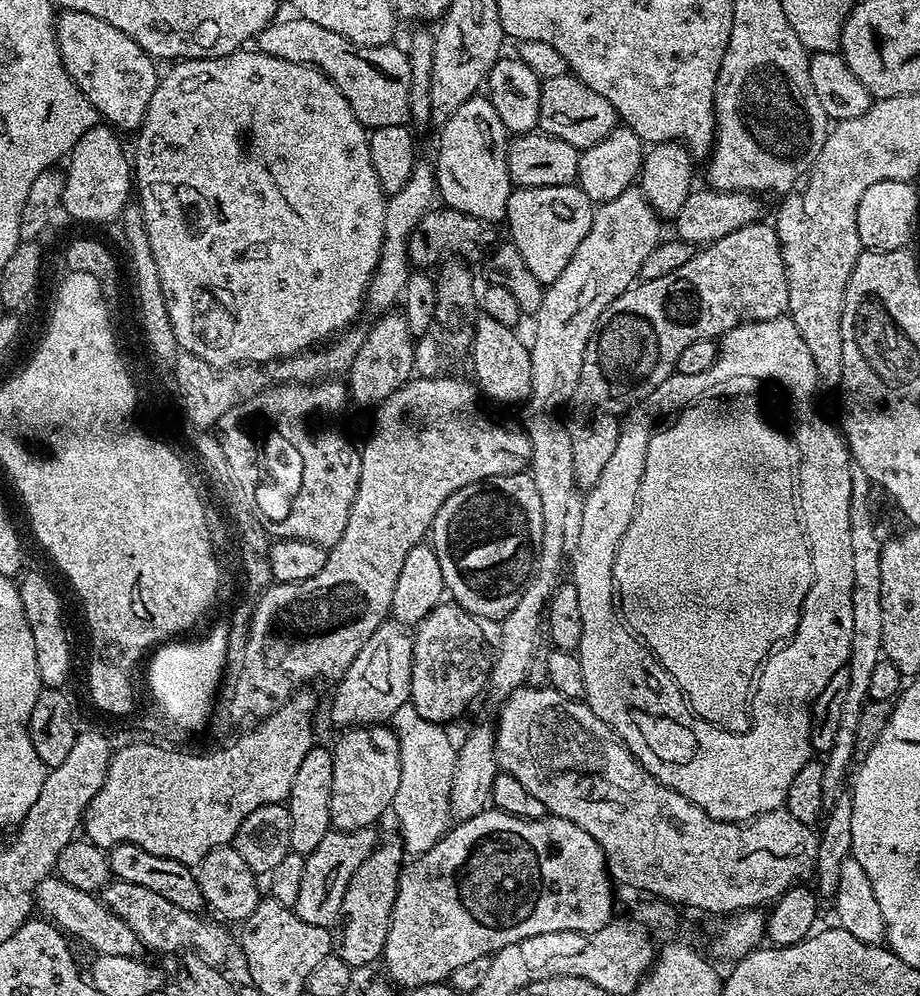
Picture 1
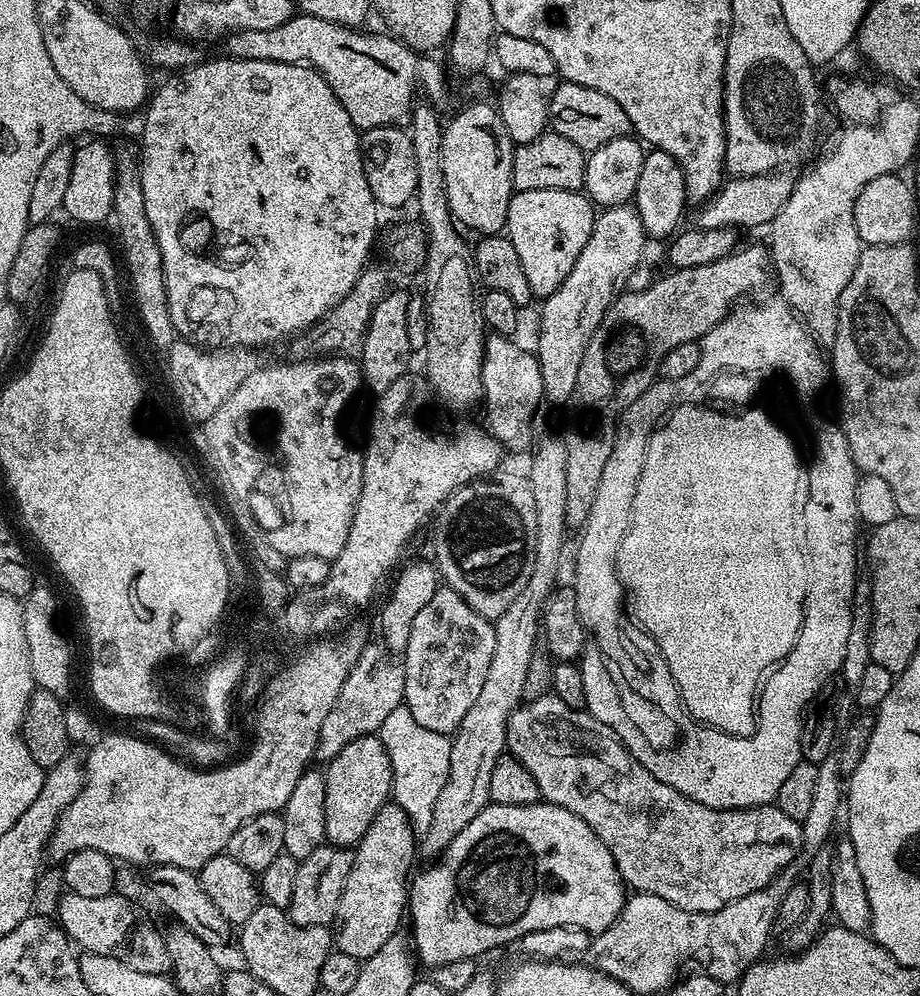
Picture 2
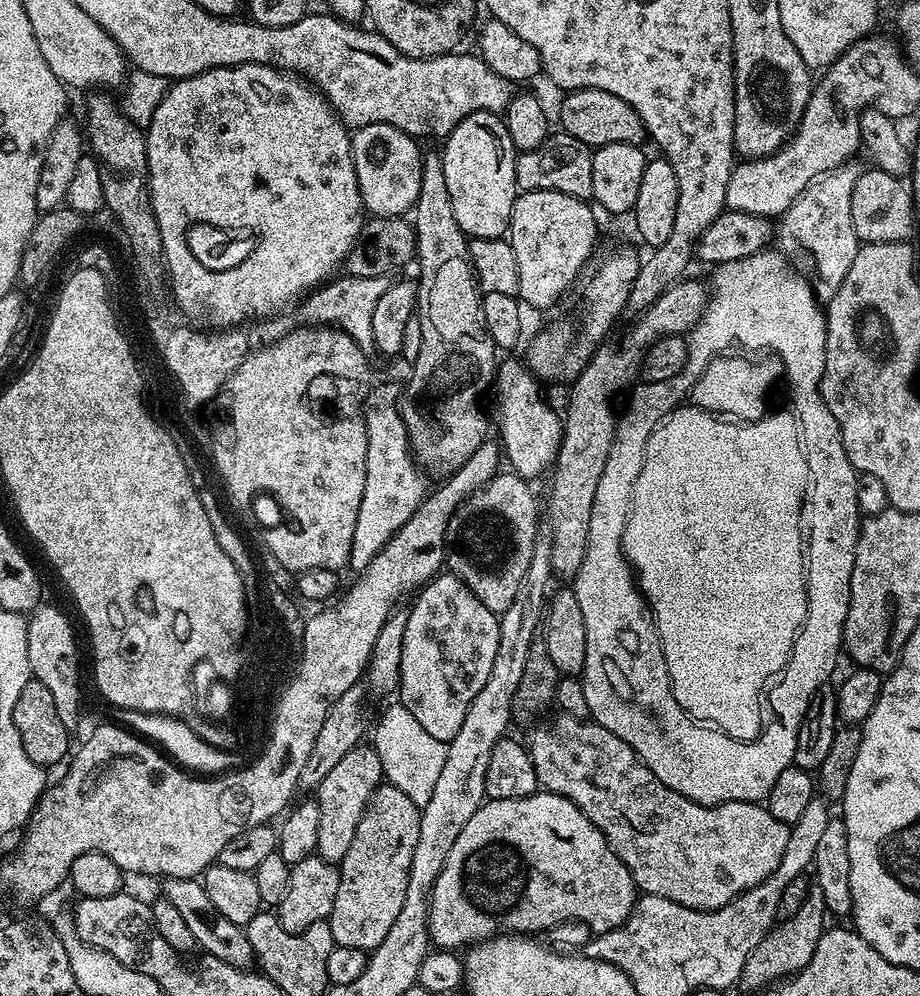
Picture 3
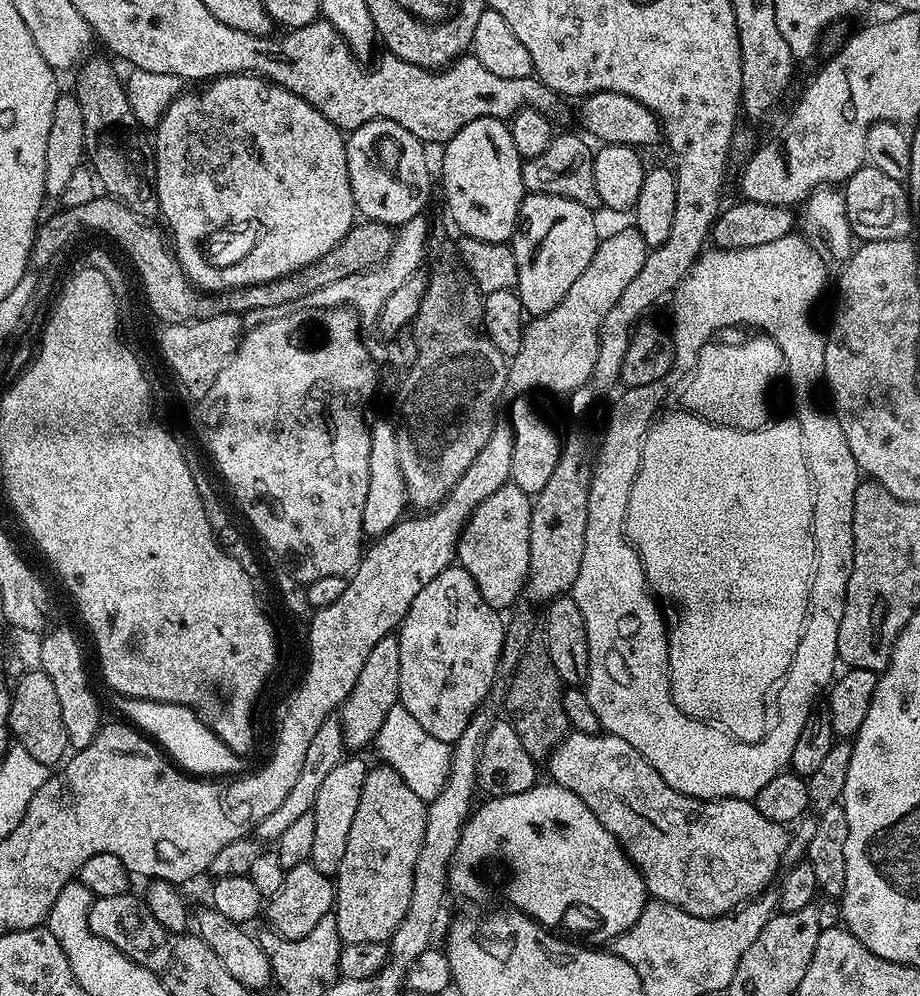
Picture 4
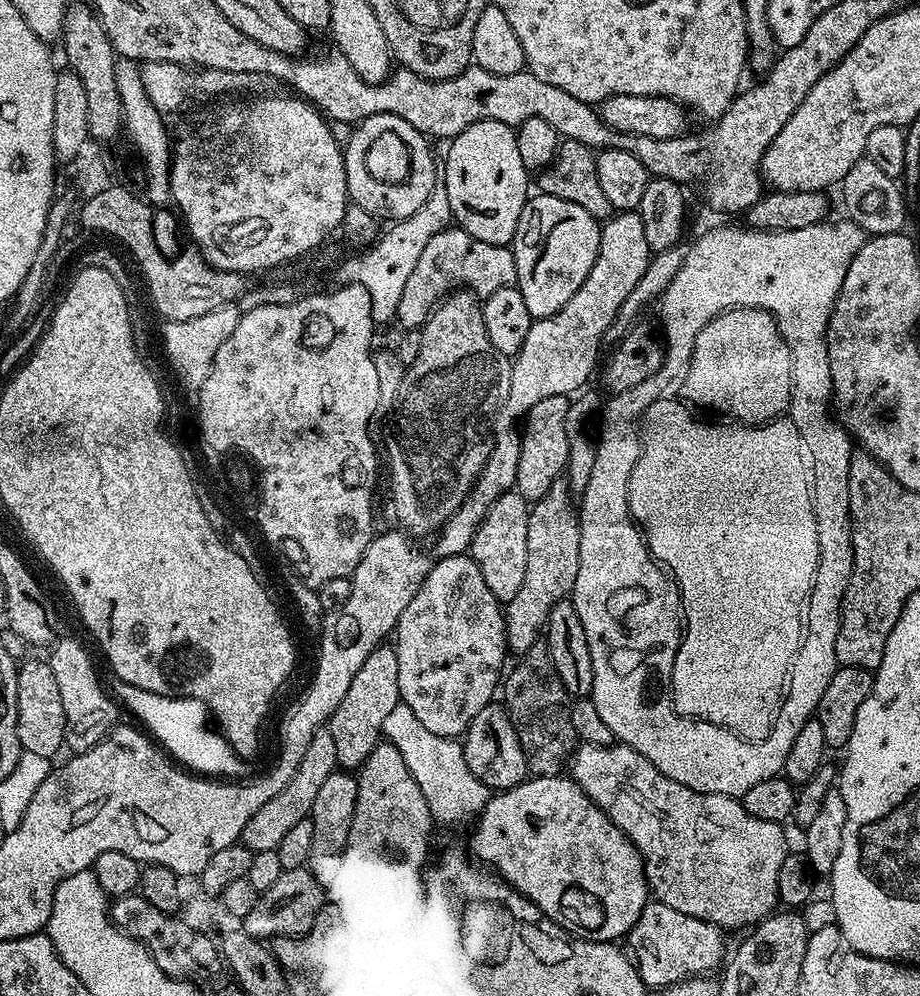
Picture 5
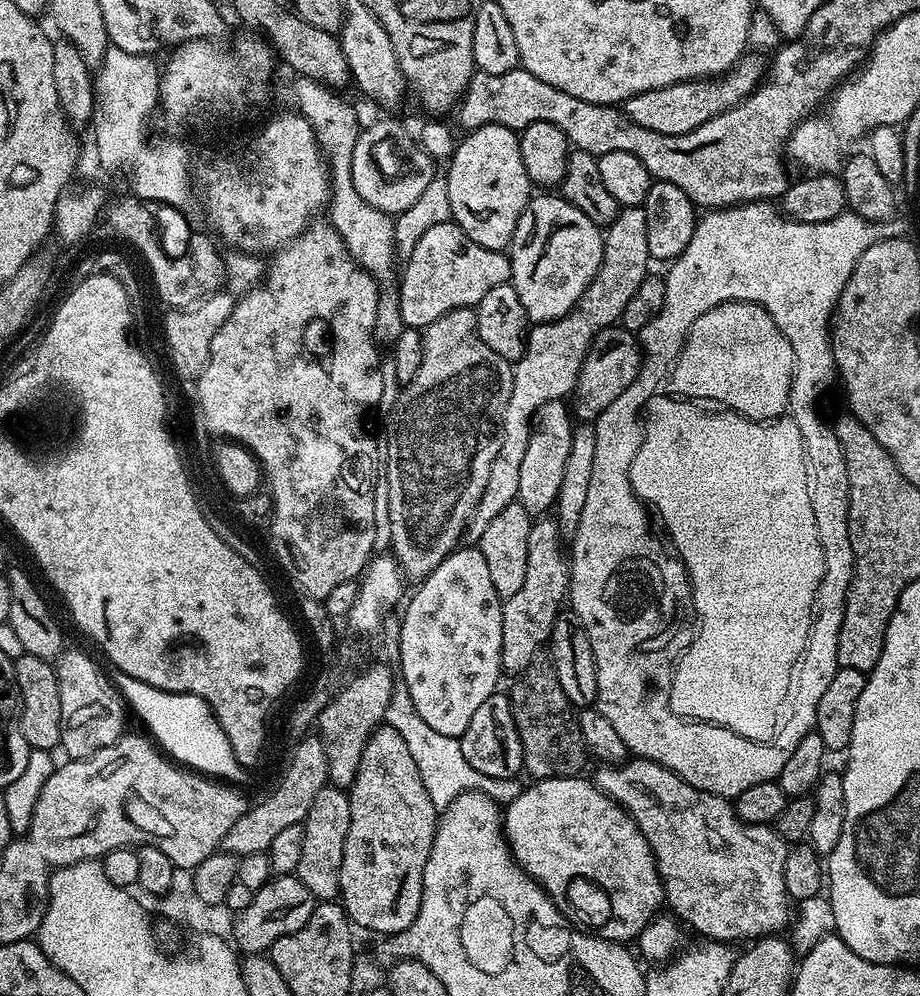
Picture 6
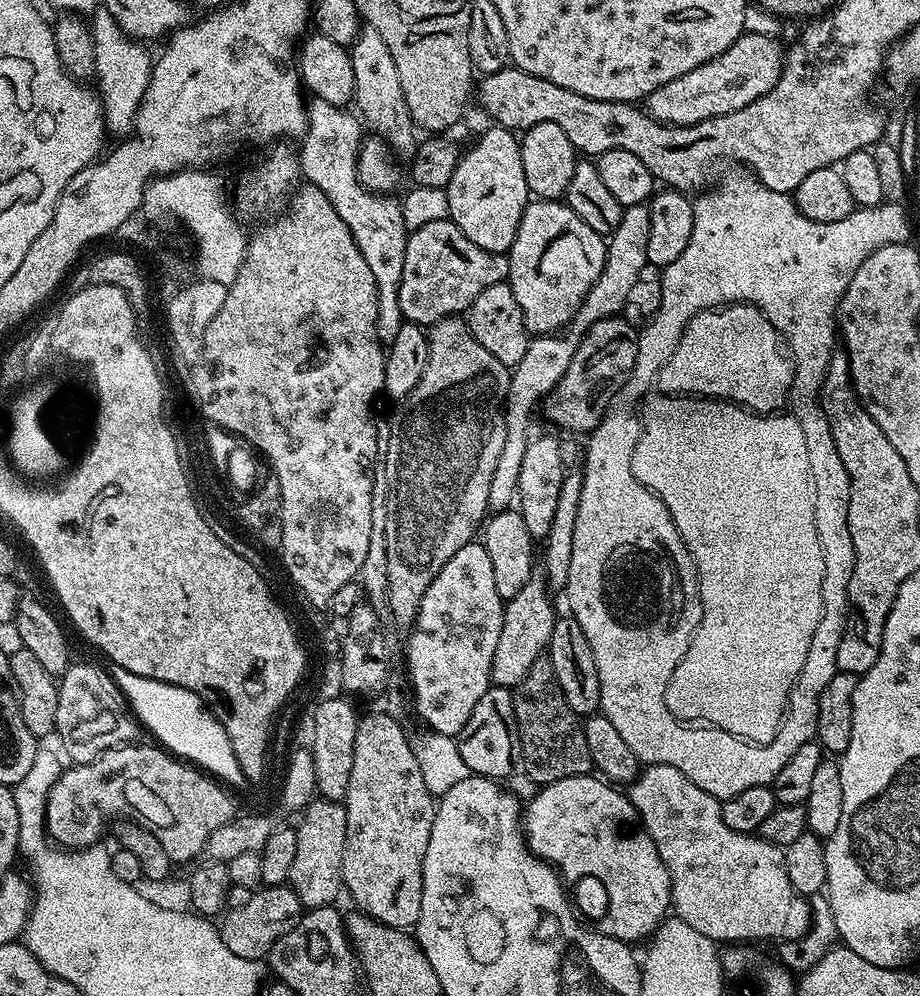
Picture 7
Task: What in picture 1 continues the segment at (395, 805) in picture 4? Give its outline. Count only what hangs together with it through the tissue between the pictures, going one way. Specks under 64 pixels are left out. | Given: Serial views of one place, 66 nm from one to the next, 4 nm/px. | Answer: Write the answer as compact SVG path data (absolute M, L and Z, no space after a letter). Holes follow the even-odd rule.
M381 839L372 857L358 866L354 878L350 878L350 886L346 886L346 898L342 898L340 911L342 919L334 936L334 955L342 958L342 962L349 964L353 970L360 970L375 960L377 963L383 957L405 860L404 845L399 839Z

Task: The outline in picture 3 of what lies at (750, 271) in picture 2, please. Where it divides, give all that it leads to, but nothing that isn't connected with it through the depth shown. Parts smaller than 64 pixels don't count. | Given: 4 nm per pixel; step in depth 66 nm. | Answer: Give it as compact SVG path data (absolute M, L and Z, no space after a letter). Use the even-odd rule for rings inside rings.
M681 278L671 284L648 308L635 317L636 321L620 336L617 344L605 342L592 353L588 365L571 381L568 409L563 409L564 433L556 463L551 471L552 489L548 492L548 525L546 531L552 540L550 562L557 577L575 577L586 554L590 534L590 510L594 510L594 493L598 478L606 467L606 454L610 454L612 435L616 432L612 399L637 383L642 372L644 353L664 336L686 334L700 321L706 303L706 288L696 280Z

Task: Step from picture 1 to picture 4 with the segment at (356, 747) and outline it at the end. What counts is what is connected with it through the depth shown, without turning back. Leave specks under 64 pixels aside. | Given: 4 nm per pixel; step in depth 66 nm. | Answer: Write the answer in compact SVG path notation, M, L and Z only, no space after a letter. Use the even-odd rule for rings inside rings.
M345 755L344 759L338 762L338 766L334 766L334 770L330 770L330 774L326 774L321 788L318 789L318 798L314 798L314 806L311 810L314 814L314 850L310 862L318 870L322 870L324 876L332 876L339 872L342 858L346 858L346 842L350 838L350 826L354 826L354 814L358 810L358 798L362 798L362 790L368 777L369 761L359 760L356 756L359 755Z

